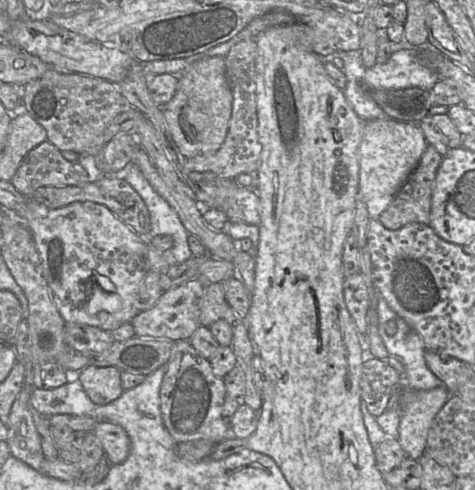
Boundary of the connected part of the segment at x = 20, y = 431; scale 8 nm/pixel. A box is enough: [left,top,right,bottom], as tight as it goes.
[6,383,47,474]

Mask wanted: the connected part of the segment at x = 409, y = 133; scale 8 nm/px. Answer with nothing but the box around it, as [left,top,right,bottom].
[358,117,427,219]

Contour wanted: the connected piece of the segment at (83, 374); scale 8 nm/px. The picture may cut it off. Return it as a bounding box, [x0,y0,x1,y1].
[78,366,124,405]

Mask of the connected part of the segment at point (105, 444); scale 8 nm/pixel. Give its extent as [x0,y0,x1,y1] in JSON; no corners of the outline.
[93,421,130,465]

